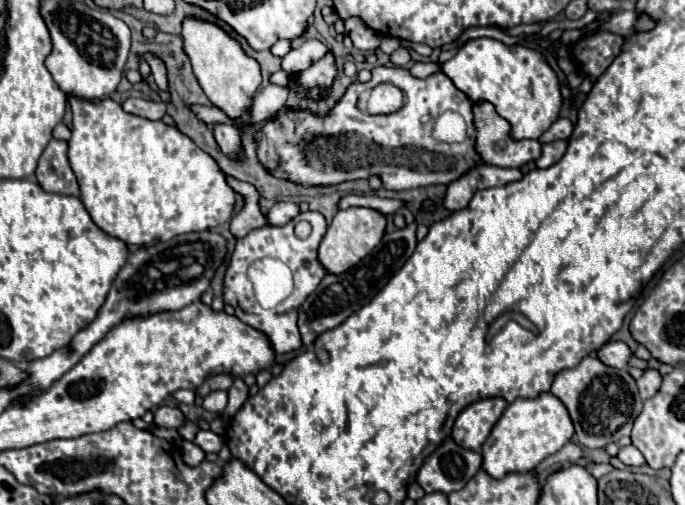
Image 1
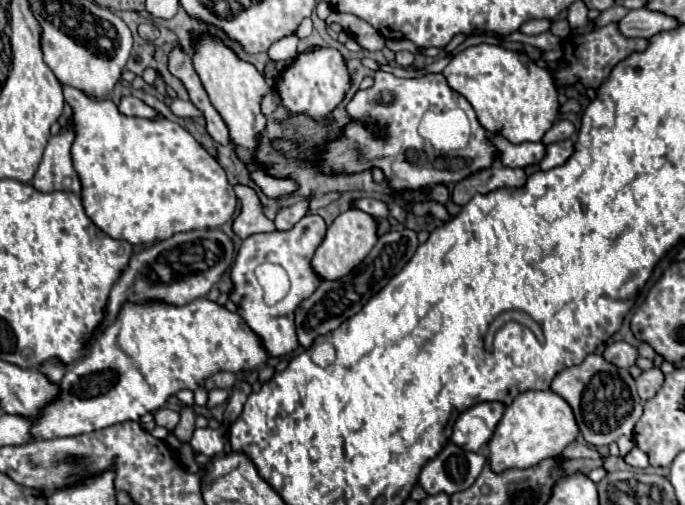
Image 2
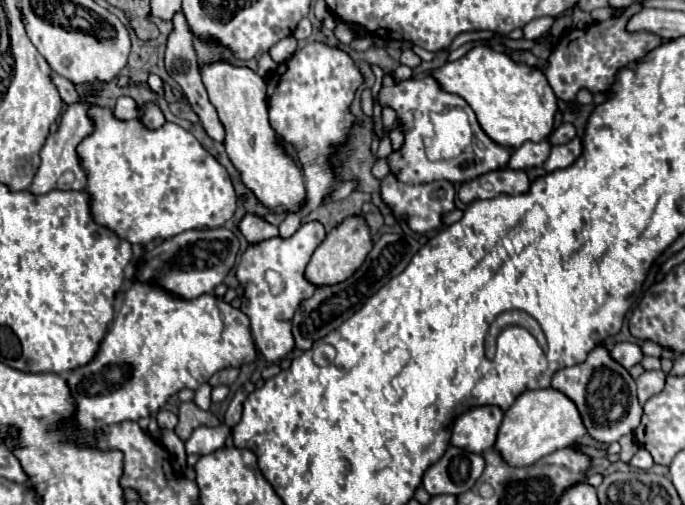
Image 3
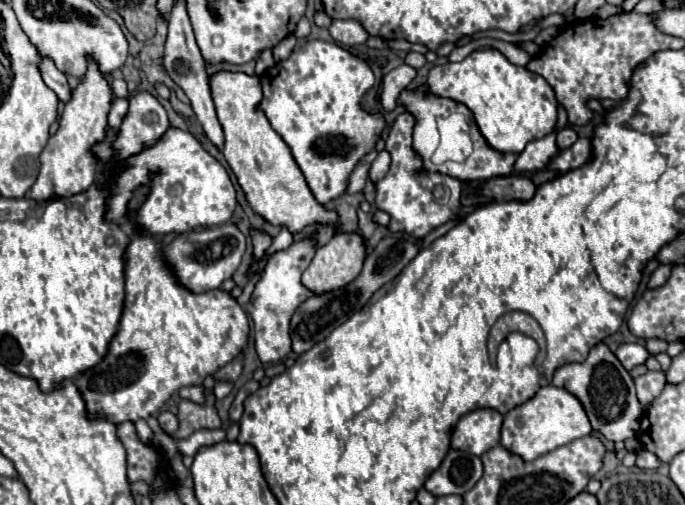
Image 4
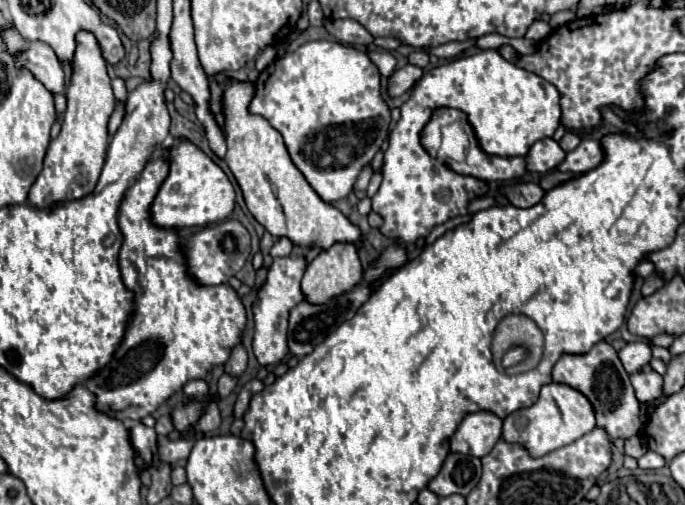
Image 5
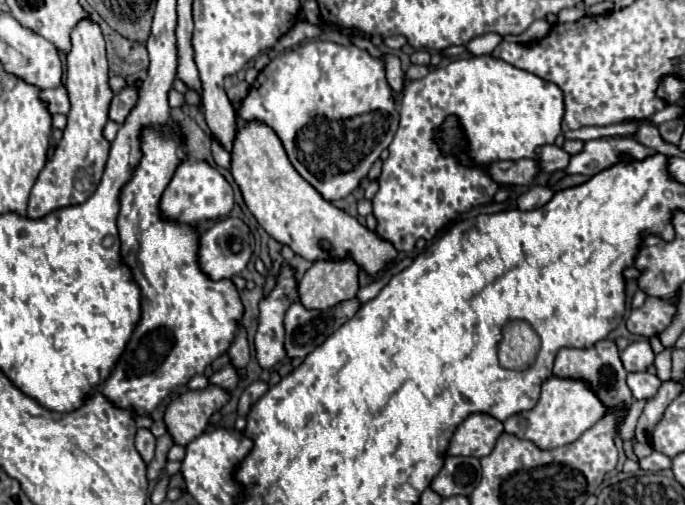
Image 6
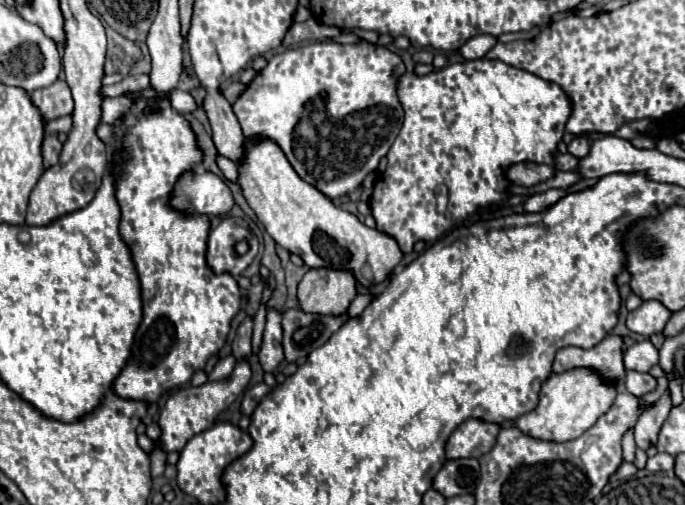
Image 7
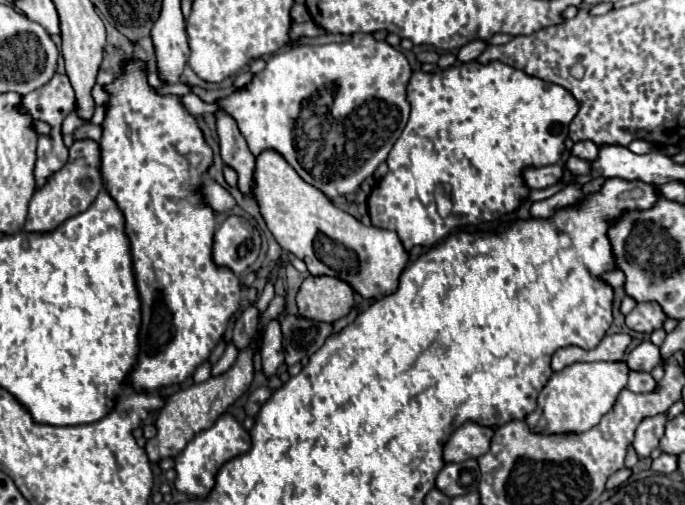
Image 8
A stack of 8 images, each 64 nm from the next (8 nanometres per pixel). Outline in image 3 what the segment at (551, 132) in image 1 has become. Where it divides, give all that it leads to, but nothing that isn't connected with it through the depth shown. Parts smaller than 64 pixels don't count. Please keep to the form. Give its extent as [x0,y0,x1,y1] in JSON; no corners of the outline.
[548,124,576,144]

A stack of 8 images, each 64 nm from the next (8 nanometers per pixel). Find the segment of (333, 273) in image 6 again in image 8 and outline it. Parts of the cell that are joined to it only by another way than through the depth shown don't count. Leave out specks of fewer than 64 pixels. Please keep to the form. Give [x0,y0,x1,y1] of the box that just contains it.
[296,276,354,322]

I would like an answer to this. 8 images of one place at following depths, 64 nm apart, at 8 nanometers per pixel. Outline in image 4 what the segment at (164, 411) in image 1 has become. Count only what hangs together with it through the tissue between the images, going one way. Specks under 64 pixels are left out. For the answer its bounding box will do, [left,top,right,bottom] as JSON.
[158,412,178,434]

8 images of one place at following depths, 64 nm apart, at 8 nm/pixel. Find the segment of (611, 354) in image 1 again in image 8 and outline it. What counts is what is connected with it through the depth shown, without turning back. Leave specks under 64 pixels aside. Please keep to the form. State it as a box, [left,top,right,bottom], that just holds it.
[626,340,660,372]

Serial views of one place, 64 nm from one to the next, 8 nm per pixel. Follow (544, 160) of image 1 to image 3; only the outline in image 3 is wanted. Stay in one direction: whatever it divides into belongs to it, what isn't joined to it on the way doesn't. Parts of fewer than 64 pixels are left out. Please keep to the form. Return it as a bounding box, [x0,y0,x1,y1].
[544,138,582,172]

